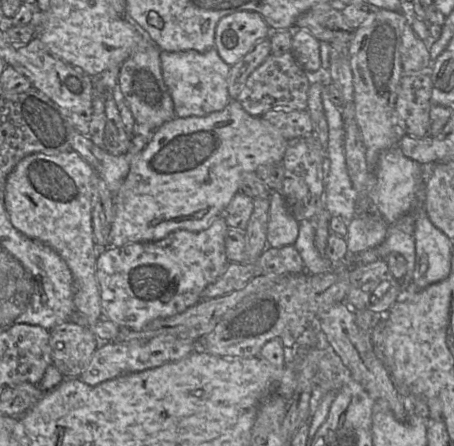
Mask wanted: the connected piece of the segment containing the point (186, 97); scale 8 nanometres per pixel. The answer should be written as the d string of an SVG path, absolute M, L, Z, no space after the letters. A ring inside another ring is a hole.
M215 48L202 53L196 50L161 50L160 60L163 79L173 99L177 117L206 116L221 111L230 102L228 77L231 67Z

